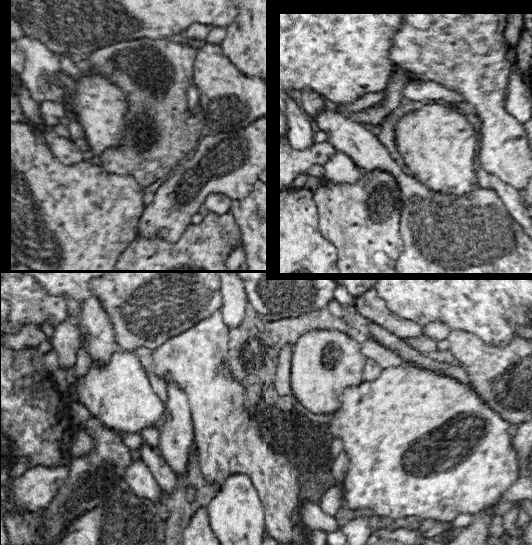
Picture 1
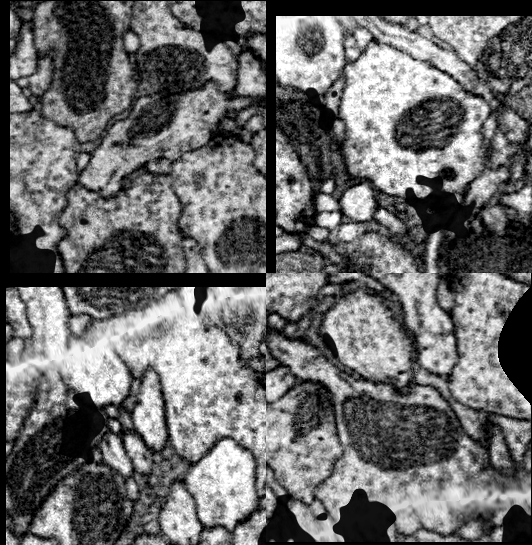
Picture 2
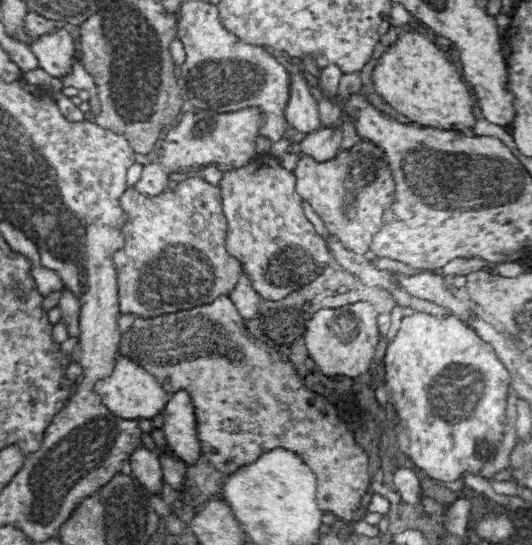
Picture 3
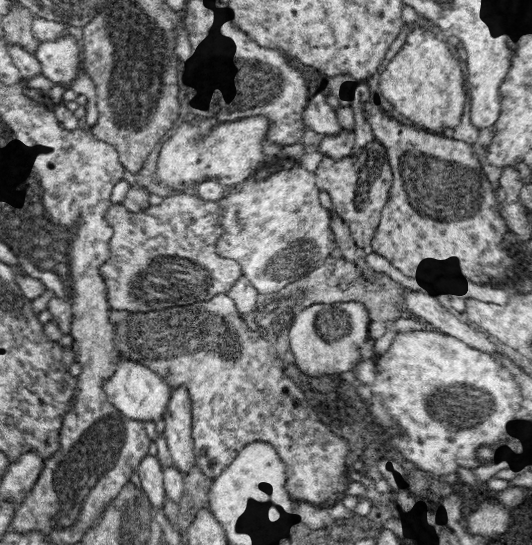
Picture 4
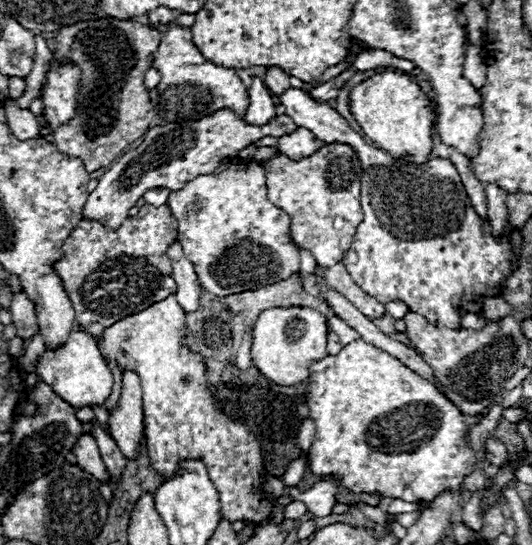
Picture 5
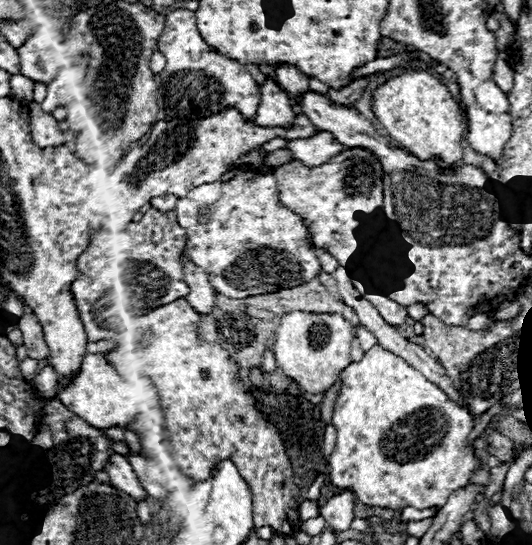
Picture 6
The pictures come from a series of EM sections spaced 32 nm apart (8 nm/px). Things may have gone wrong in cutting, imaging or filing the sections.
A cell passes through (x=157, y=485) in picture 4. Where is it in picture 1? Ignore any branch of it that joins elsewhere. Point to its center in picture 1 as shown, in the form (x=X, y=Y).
(x=137, y=476)

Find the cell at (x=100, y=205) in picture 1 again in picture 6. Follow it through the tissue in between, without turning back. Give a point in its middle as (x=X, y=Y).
(x=35, y=215)

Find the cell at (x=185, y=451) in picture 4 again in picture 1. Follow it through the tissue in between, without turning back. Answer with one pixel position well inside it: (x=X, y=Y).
(x=175, y=443)

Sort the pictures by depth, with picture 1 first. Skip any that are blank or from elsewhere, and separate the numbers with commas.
1, 5, 6, 2, 3, 4

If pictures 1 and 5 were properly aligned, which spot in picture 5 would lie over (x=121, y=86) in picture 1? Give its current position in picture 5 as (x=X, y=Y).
(x=83, y=66)

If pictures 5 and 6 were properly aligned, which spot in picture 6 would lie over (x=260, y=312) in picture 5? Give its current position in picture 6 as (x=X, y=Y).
(x=282, y=313)

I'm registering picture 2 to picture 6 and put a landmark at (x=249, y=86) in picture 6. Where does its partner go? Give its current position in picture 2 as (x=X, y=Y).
(x=224, y=57)

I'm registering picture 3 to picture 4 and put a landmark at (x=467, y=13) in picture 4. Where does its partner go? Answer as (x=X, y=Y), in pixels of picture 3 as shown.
(x=459, y=14)

